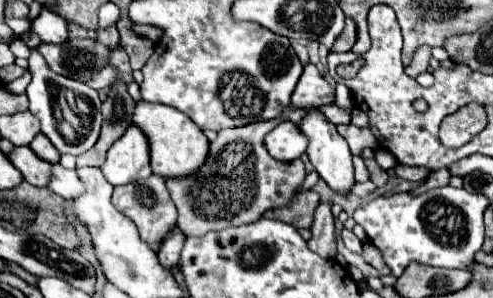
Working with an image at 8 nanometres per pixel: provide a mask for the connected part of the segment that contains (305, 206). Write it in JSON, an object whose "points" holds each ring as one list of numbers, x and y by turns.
{"points":[[303,190,303,194,295,196,289,206,279,208,279,210,267,210,263,218,275,218,295,228,309,228,313,222,313,212,317,204,319,204,319,194,311,190]]}

